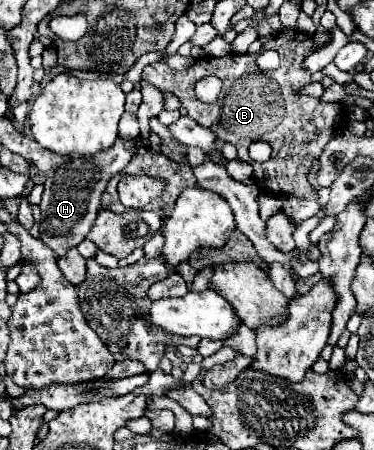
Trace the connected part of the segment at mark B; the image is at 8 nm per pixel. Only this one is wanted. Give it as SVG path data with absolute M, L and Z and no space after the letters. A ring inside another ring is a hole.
M282 29L268 43L262 45L262 51L266 51L266 49L276 49L280 53L282 65L276 71L260 71L258 65L256 65L256 57L258 57L256 53L244 53L244 55L230 53L226 57L218 57L218 59L216 57L202 57L202 59L194 61L194 65L190 65L182 71L176 71L176 69L168 67L164 61L158 61L158 63L152 63L152 65L144 67L142 79L152 83L154 87L158 87L162 93L174 93L182 101L190 119L194 119L202 127L212 129L214 135L220 141L232 143L238 149L238 159L248 161L254 167L256 185L262 191L294 195L294 197L300 197L300 199L318 199L316 191L308 183L308 171L310 171L312 161L318 159L320 153L324 151L324 145L338 133L336 119L338 119L338 115L342 115L342 107L340 107L340 103L320 103L318 99L300 95L300 89L310 83L310 73L304 69L302 63L304 63L304 57L308 57L312 51L316 51L312 35L306 35L306 33L296 31L296 29ZM204 75L216 75L222 81L222 93L220 93L216 103L202 103L194 95L194 85ZM254 141L270 143L272 155L266 163L256 163L256 161L250 159L248 147Z

